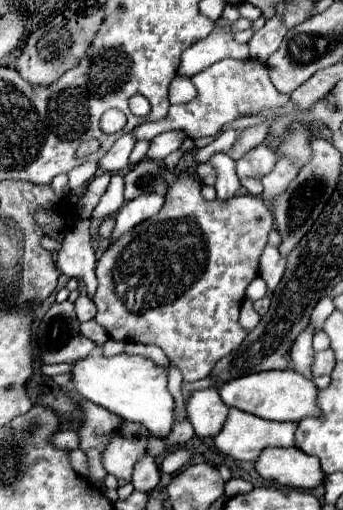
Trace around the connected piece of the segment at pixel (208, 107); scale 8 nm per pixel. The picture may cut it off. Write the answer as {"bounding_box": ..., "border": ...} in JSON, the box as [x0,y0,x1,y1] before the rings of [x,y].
{"bounding_box":[133,60,289,140],"border":[[[219,60],[207,70],[195,74],[191,82],[197,86],[197,98],[183,106],[171,106],[167,116],[157,122],[145,122],[133,130],[137,140],[151,140],[161,132],[167,130],[185,130],[189,136],[205,136],[215,134],[223,124],[239,118],[239,116],[253,116],[263,108],[277,108],[283,106],[289,96],[277,92],[269,82],[267,66],[257,60]]]}

